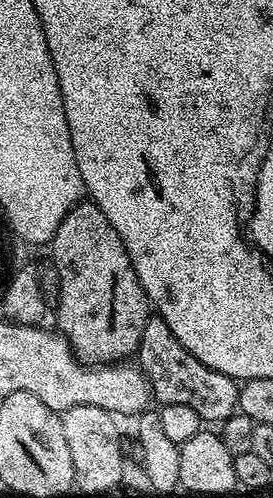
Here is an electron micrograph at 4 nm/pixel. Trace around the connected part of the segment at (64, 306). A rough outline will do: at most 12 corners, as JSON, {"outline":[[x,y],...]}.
{"outline":[[95,202],[61,220],[58,333],[88,364],[141,344],[147,293]]}

